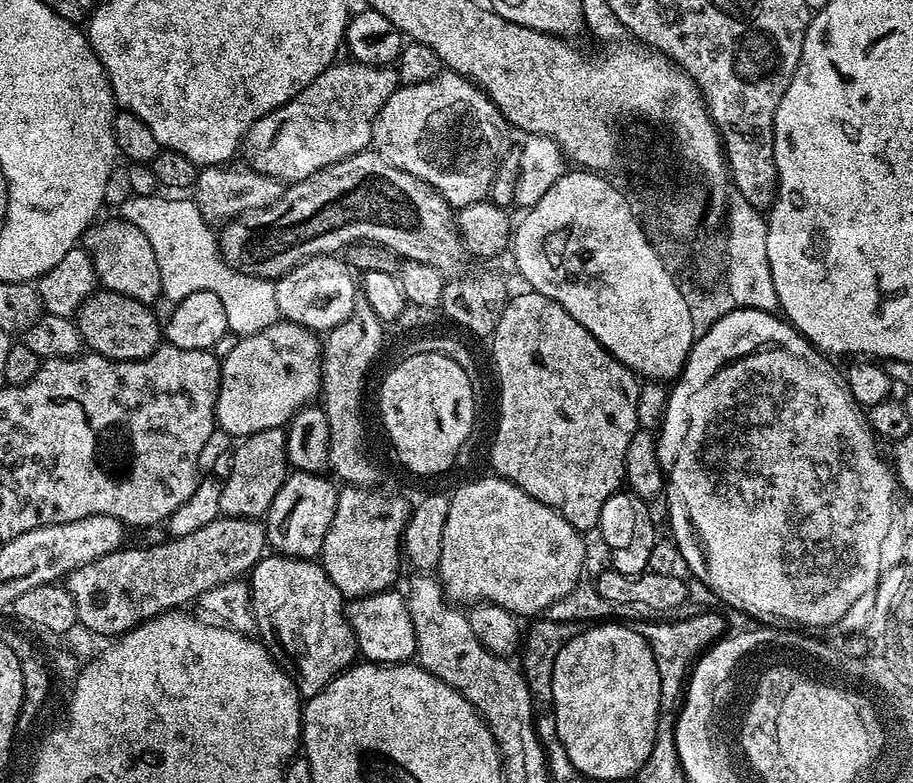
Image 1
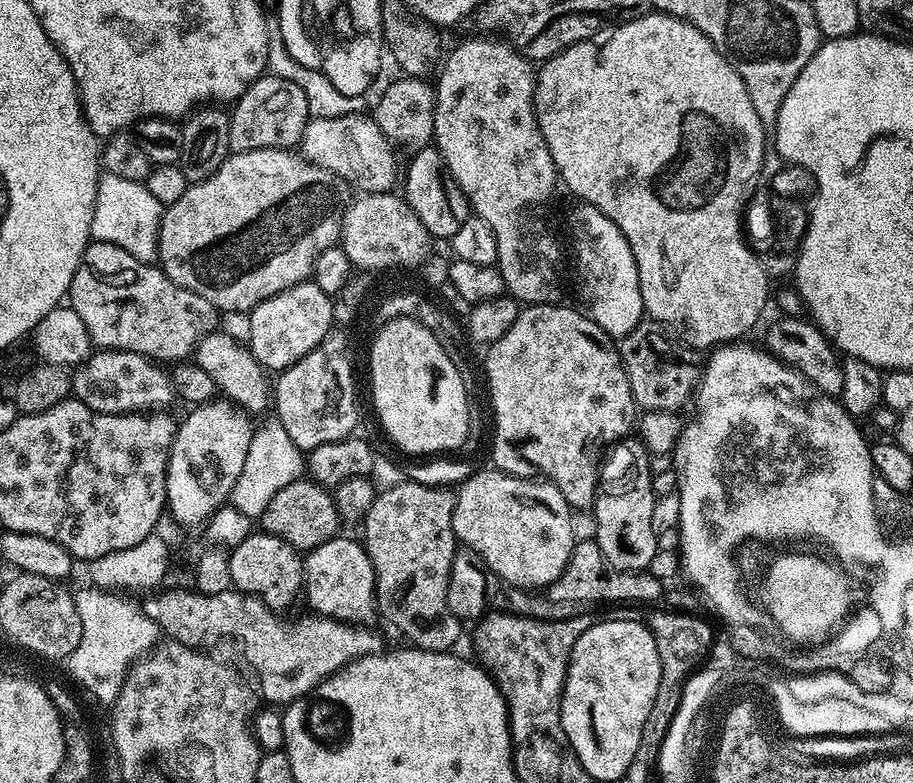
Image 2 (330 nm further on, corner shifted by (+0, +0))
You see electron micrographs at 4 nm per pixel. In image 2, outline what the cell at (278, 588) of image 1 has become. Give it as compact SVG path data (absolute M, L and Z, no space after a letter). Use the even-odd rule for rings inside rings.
M251 534L230 552L229 570L232 588L249 596L256 596L273 610L288 608L301 595L304 587L304 561L297 549L282 538L267 534Z

